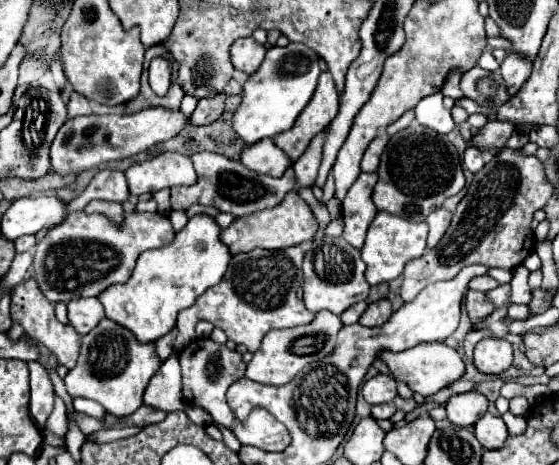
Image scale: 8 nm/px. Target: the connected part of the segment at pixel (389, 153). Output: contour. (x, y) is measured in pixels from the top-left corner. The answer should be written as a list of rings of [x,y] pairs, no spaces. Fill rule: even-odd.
[[[415,121],[389,139],[377,173],[379,181],[373,189],[375,207],[415,223],[425,221],[427,215],[441,207],[447,197],[465,187],[465,175],[455,145],[447,139],[447,135],[439,135],[437,131]]]

